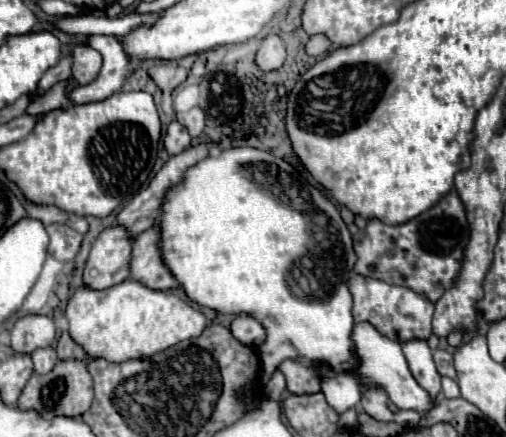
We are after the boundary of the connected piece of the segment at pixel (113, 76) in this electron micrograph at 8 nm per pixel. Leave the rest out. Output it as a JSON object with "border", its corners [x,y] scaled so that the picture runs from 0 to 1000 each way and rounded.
{"border":[[[178,82],[174,101],[206,133],[194,178],[174,197],[154,197],[138,211],[146,238],[198,233],[241,206],[253,174],[269,160],[269,142],[245,119],[241,101],[225,82]]]}

